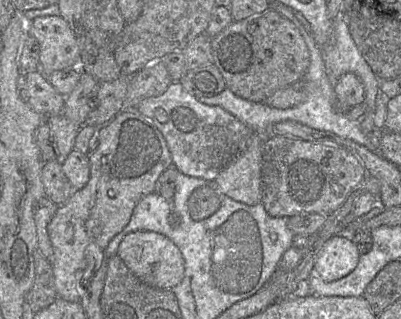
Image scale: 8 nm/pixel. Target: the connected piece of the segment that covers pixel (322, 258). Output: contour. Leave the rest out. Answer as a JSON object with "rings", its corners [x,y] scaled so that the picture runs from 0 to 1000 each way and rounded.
{"rings":[[[830,740],[783,821],[783,859],[813,884],[843,878],[875,856],[898,809],[888,765],[868,743]]]}

